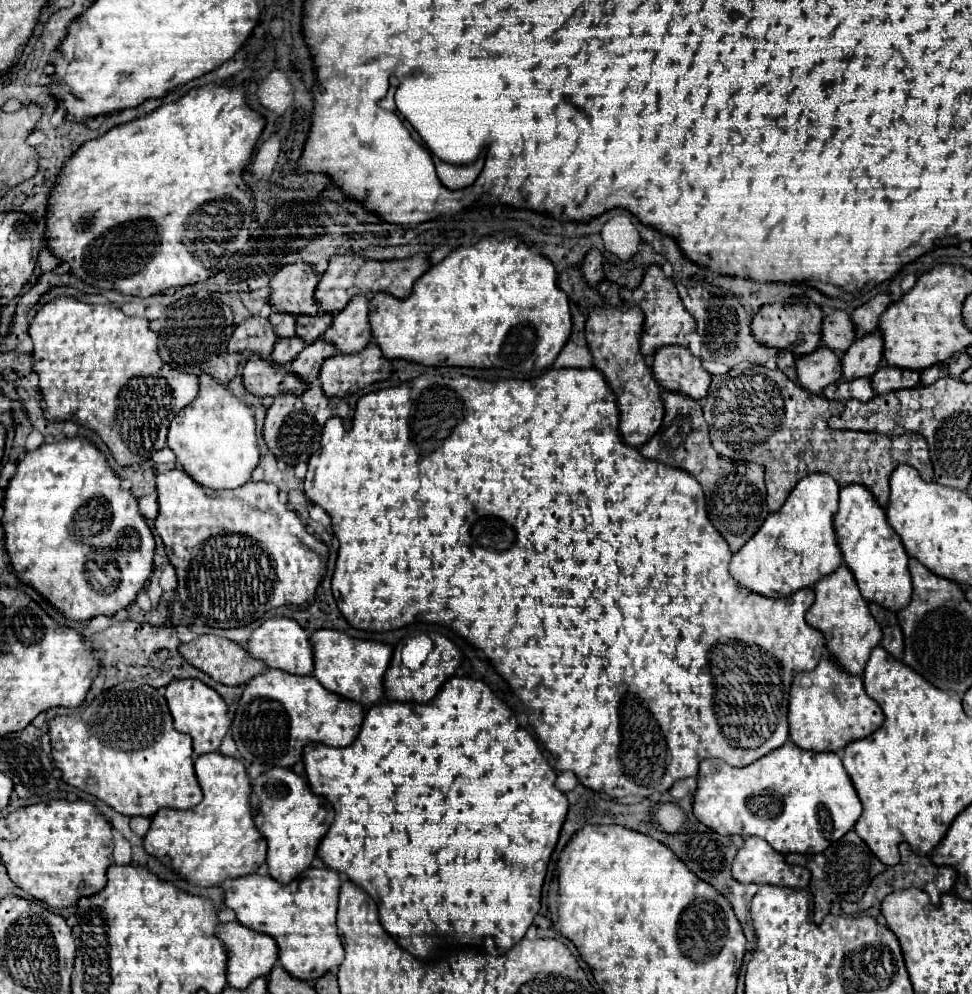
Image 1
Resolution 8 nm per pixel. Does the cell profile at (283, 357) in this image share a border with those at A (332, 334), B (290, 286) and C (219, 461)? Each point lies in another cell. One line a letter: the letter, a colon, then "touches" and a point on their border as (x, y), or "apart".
A: apart
B: apart
C: apart

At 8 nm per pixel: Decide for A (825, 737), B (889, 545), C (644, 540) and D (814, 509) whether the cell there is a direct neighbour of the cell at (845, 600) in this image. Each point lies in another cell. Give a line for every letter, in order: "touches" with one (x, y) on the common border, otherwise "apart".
A: touches (840, 663)
B: touches (856, 583)
C: touches (812, 625)
D: touches (828, 574)

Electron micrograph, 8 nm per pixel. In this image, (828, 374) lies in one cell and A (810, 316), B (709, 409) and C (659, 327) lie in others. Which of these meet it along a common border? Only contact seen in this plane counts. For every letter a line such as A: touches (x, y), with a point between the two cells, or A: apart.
A: touches (810, 352)
B: touches (808, 389)
C: apart

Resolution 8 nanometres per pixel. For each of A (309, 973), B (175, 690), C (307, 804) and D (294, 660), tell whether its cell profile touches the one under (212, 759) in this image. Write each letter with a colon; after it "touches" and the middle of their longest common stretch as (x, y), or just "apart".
A: touches (240, 876)
B: touches (206, 752)
C: touches (255, 823)
D: apart

